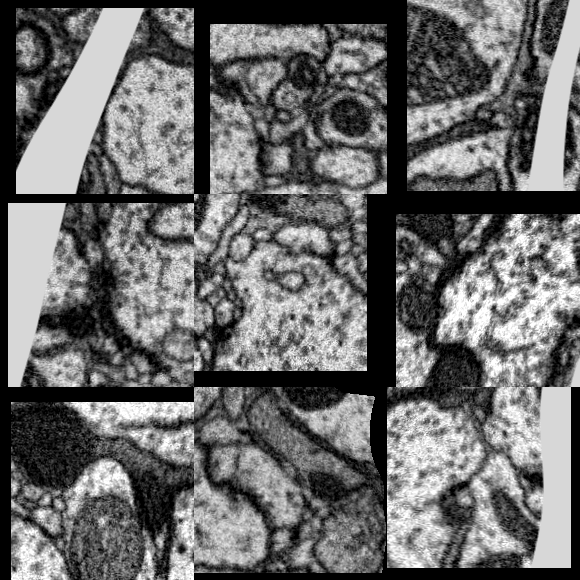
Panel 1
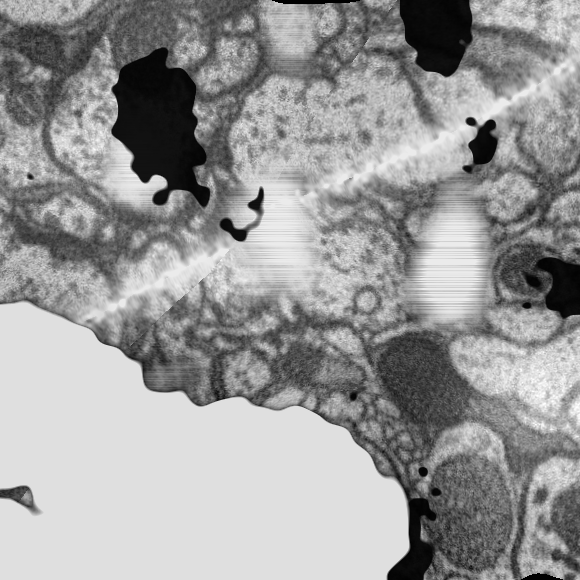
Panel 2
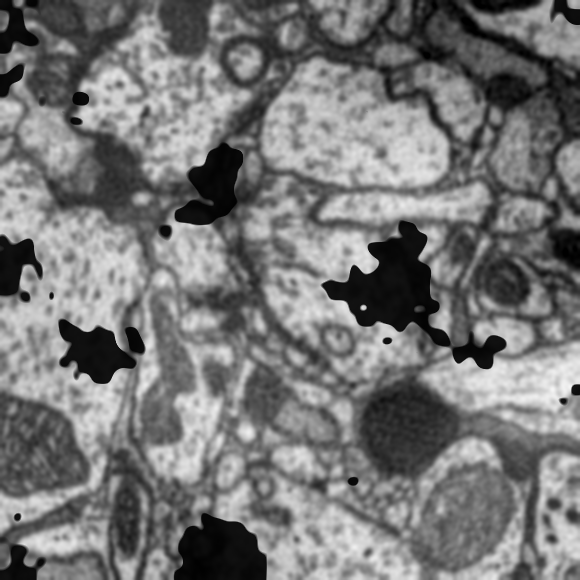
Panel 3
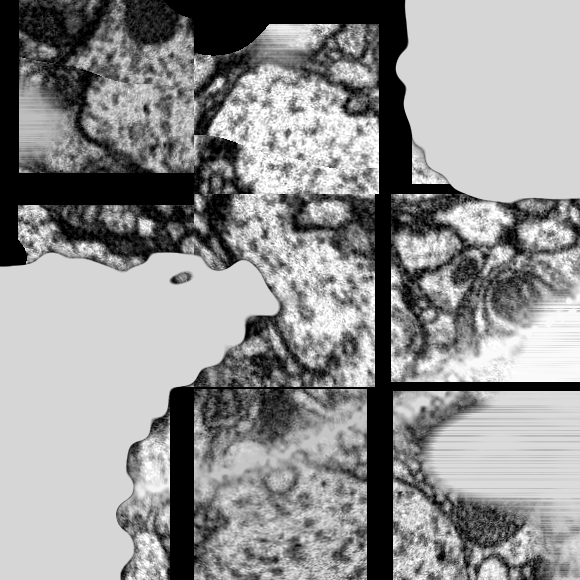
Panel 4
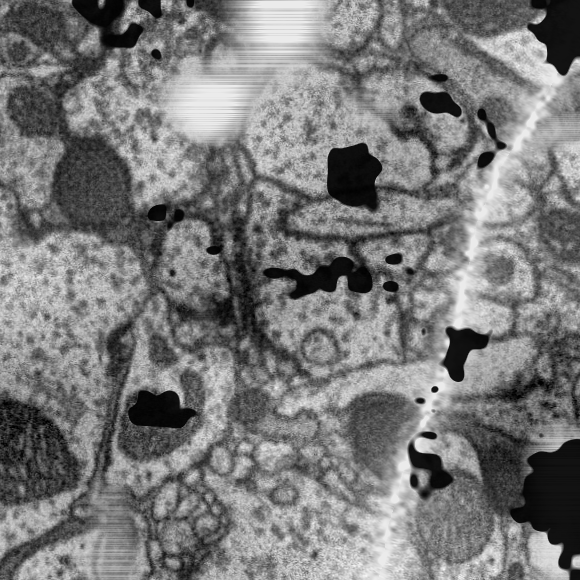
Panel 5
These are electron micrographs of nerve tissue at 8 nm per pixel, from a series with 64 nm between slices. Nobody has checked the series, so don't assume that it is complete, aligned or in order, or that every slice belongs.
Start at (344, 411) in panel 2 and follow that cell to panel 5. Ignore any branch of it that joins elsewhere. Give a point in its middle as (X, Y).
(271, 456)

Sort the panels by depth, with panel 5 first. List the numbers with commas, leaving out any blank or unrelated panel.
5, 1, 3, 4, 2

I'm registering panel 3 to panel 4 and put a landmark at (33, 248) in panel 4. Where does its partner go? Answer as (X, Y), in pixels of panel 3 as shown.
(27, 217)

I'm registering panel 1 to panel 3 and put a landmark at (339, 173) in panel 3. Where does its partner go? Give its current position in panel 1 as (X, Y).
(184, 182)

